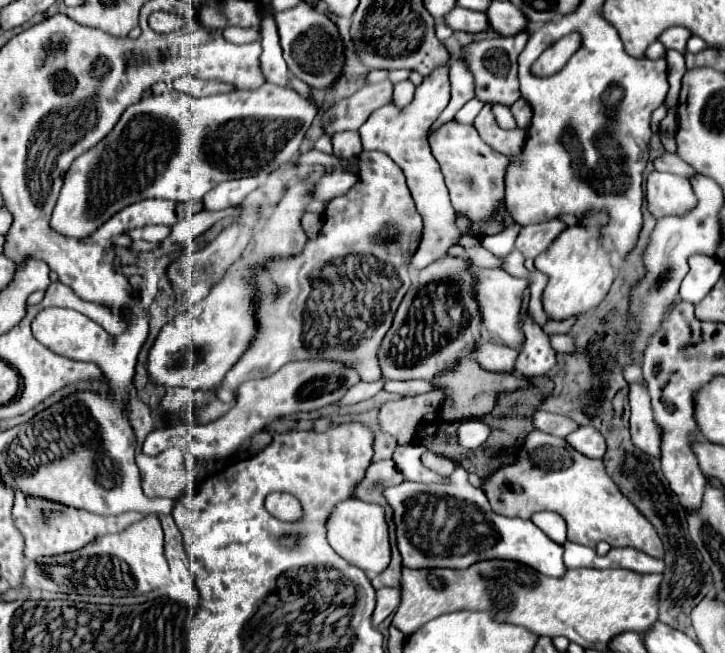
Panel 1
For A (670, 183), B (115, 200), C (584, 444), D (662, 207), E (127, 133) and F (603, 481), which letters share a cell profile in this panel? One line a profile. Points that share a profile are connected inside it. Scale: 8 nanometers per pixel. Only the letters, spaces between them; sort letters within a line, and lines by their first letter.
A D
B E
C
F

